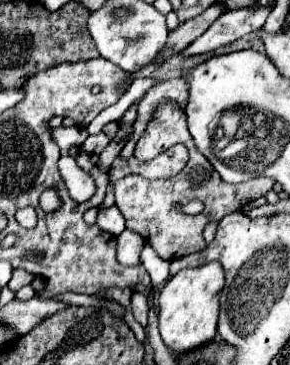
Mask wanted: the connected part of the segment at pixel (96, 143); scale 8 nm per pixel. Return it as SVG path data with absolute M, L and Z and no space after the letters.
M100 132L97 135L90 135L82 144L82 149L91 155L99 155L109 142L110 139L105 133Z

